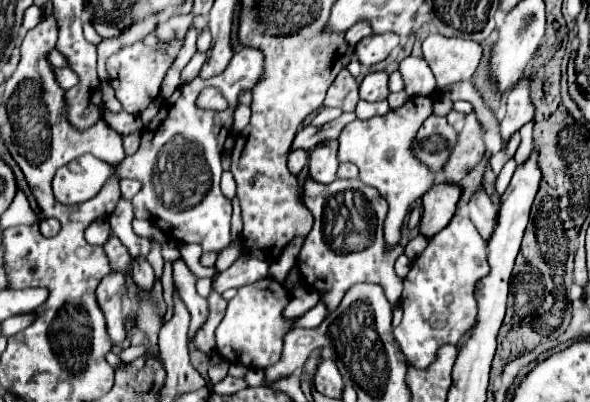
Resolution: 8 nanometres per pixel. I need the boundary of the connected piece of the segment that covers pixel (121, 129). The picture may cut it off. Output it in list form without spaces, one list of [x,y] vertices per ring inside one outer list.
[[[108,110],[108,112],[104,114],[104,120],[106,120],[106,124],[108,124],[110,128],[124,136],[130,134],[130,132],[134,132],[134,130],[144,128],[140,116],[132,116],[132,114],[124,112],[124,110],[122,110],[122,112],[110,112],[110,110]]]

